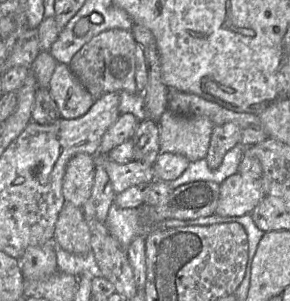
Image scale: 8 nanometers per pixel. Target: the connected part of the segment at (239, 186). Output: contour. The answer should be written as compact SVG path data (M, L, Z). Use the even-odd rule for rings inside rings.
M237 172L220 184L219 200L214 214L223 217L251 214L265 195L262 177L249 178Z

